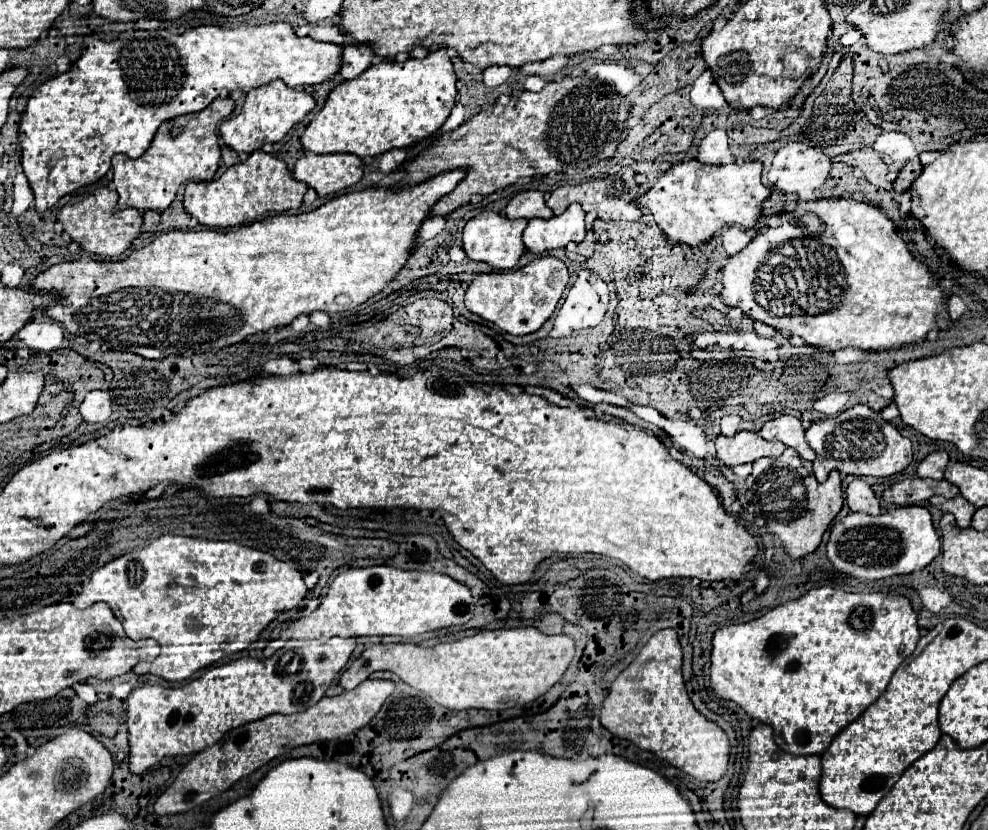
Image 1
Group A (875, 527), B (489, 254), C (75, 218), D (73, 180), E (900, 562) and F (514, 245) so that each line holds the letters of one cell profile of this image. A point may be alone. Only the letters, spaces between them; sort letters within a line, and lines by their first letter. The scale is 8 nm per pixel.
A E
B F
C
D

